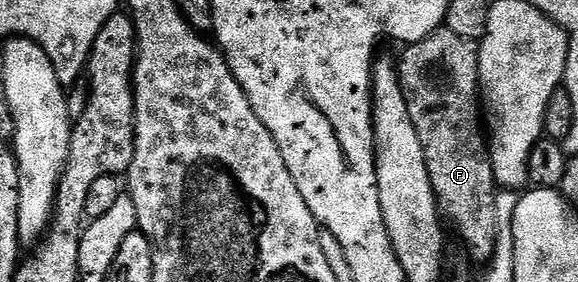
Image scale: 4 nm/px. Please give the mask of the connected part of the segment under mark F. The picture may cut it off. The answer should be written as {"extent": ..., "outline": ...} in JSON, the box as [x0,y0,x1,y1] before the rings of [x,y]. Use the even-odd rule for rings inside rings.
{"extent":[398,29,502,260],"outline":[[[437,29],[425,39],[409,42],[407,46],[404,56],[398,59],[400,84],[404,90],[406,105],[410,109],[410,117],[418,129],[422,149],[426,153],[426,165],[436,201],[447,222],[456,226],[456,231],[460,234],[461,241],[468,246],[469,253],[476,259],[491,260],[496,253],[496,242],[500,238],[502,224],[501,212],[498,210],[498,184],[492,168],[490,139],[482,122],[479,46],[473,40],[458,37],[458,33],[447,29]]]}

